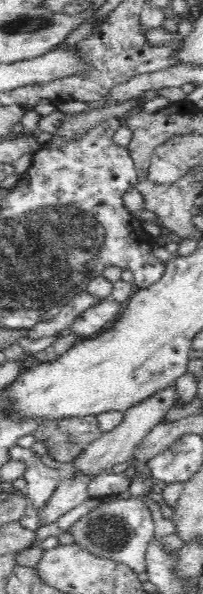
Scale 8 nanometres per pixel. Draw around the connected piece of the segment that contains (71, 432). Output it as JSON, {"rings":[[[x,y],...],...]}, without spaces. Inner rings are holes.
{"rings":[[[96,416],[59,418],[46,421],[33,434],[57,462],[74,462],[93,441],[102,437]]]}

